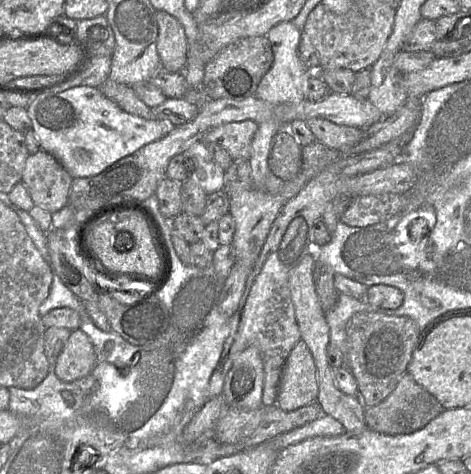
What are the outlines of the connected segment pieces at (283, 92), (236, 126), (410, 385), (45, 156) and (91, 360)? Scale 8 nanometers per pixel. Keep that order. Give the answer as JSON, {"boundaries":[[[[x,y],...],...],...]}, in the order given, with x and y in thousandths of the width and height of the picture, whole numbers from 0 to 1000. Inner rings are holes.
{"boundaries":[[[[603,44],[577,57],[565,76],[575,93],[582,127],[575,143],[552,171],[541,203],[558,213],[580,219],[631,217],[641,213],[648,207],[648,167],[658,152],[671,152],[671,148],[652,143],[635,124],[633,97],[641,78],[641,65],[626,55],[620,44]]],[[[535,253],[478,259],[439,276],[431,297],[467,306],[495,335],[529,335],[546,272],[548,259]]],[[[862,785],[815,846],[775,863],[773,880],[779,903],[811,916],[843,918],[870,916],[898,903],[941,867],[928,842]]],[[[85,316],[59,329],[45,386],[57,397],[70,428],[110,451],[142,435],[153,380],[155,376],[113,327]]],[[[170,694],[149,711],[115,770],[117,791],[134,806],[153,806],[193,789],[204,772],[204,749],[189,711]]]]}

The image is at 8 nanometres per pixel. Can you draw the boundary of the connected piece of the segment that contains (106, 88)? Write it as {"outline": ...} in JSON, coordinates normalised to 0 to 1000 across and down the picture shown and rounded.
{"outline":[[[229,167],[212,181],[217,196],[242,213],[270,238],[295,245],[312,253],[329,253],[331,243],[285,194],[280,181]]]}

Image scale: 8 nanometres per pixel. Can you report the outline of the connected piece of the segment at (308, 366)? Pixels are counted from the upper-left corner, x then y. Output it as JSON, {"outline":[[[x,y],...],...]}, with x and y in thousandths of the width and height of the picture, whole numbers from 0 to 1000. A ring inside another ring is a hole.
{"outline":[[[637,715],[614,745],[599,778],[586,854],[624,867],[673,846],[677,810],[665,751]]]}

